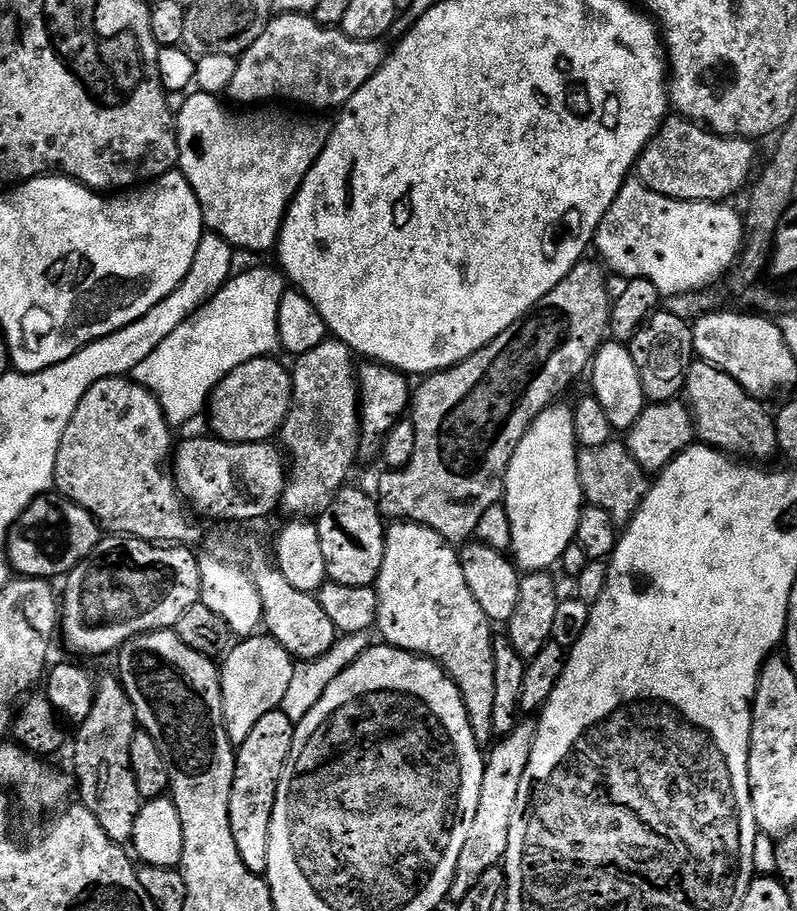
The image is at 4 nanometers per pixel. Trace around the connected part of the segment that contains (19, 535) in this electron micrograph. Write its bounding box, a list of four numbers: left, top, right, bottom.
[8,498,102,577]

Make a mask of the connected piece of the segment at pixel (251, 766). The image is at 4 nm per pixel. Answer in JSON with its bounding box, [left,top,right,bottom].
[230,710,296,876]

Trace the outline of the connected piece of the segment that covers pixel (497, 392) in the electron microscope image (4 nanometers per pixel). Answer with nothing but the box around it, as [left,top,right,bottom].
[378,258,614,542]

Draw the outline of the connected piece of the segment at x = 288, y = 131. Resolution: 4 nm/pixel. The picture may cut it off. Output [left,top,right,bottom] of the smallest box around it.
[174,90,333,252]

